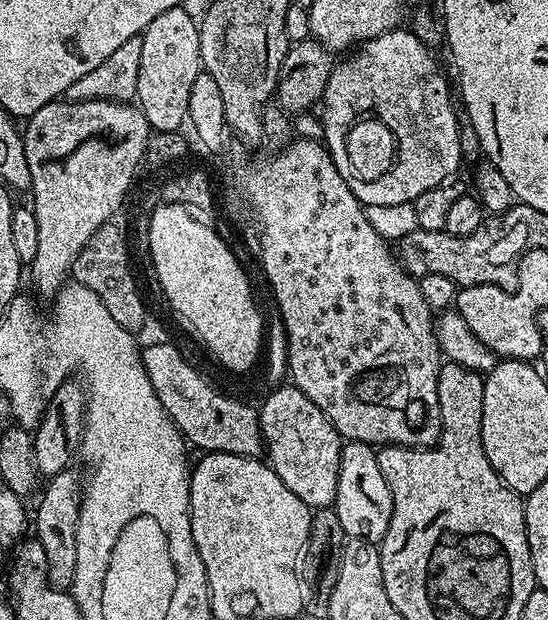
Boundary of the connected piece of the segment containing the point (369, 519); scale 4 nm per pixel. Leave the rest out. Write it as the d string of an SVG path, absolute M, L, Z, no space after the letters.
M343 441L340 476L332 509L336 516L340 516L340 528L344 528L347 539L359 538L365 542L381 543L392 520L392 492L384 472L380 472L380 460L375 447L363 442Z

